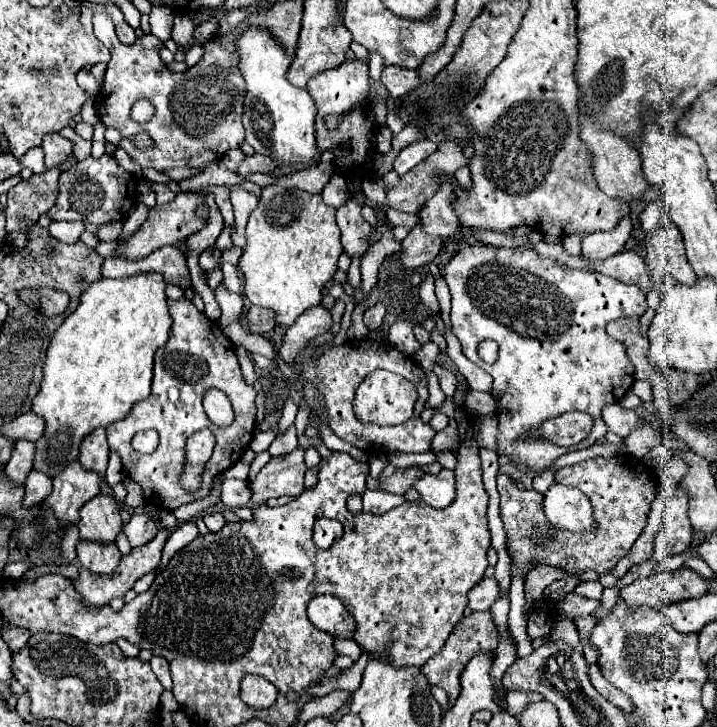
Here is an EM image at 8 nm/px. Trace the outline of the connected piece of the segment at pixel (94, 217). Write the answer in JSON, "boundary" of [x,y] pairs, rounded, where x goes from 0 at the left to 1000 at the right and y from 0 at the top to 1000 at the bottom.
{"boundary":[[[124,215],[85,239],[82,270],[66,297],[71,303],[113,303],[130,311],[166,305],[188,281],[188,256],[191,250],[185,242],[174,237],[158,215],[141,215],[135,220]]]}

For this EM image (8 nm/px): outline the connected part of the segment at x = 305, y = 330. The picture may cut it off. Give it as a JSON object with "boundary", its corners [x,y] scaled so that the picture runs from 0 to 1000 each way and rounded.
{"boundary":[[[439,421],[439,424],[431,424],[431,429],[423,429],[414,443],[397,457],[395,462],[395,473],[392,479],[386,481],[389,492],[397,498],[397,501],[409,501],[420,481],[437,468],[442,465],[445,459],[462,454],[464,448],[464,440],[462,440],[462,432],[453,421]]]}

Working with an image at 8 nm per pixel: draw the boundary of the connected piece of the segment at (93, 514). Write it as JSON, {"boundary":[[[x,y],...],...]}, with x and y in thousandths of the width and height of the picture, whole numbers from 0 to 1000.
{"boundary":[[[132,682],[113,699],[113,743],[158,748],[160,737],[169,732],[169,724],[172,718],[166,707],[166,691],[158,682]]]}

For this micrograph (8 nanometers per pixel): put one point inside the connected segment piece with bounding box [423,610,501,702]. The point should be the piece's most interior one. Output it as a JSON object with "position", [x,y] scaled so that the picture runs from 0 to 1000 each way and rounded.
{"position":[662,871]}

